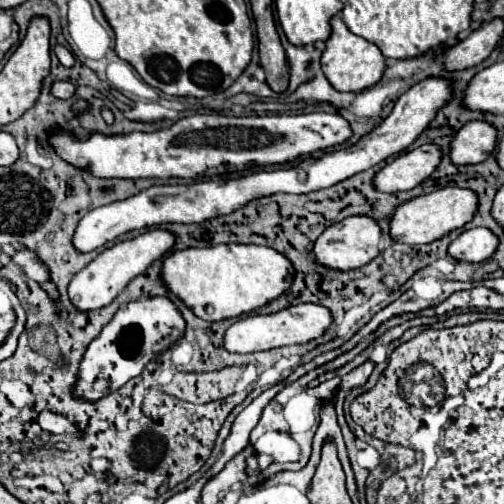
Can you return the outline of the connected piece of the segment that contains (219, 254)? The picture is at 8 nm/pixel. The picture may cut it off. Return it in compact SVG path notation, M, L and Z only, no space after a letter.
M220 244L206 248L176 250L164 260L162 278L166 286L192 308L202 320L226 320L248 314L280 298L294 280L294 266L278 250L256 244Z

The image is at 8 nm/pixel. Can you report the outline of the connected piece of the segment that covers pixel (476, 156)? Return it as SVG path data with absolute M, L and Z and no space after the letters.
M484 120L464 124L450 144L452 162L454 164L484 162L496 148L496 136L498 130Z

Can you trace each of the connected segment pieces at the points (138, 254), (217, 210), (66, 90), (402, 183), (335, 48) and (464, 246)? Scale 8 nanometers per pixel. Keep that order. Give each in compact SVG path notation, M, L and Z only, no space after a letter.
M152 228L132 240L124 240L124 242L116 242L114 246L106 248L104 252L100 252L84 270L80 270L70 286L68 286L68 296L72 300L72 304L78 310L88 312L88 308L98 308L104 304L110 304L124 288L126 284L136 278L138 274L142 274L154 260L162 258L172 246L174 246L174 234L170 234L170 230L164 228Z
M432 76L426 78L418 84L414 84L408 92L404 92L398 102L394 104L390 116L370 134L366 134L358 144L346 146L338 152L324 154L322 158L306 158L298 166L288 168L288 170L272 170L272 172L258 172L250 176L242 176L238 180L206 180L206 182L196 182L190 186L150 186L142 190L140 194L112 202L100 208L90 210L78 224L76 234L74 234L74 246L80 252L90 252L96 250L114 238L118 238L124 232L130 230L140 230L140 228L150 228L150 226L160 226L168 222L204 222L212 220L222 214L230 214L238 208L242 208L246 202L260 198L260 196L270 196L276 192L288 192L288 194L306 194L312 190L328 188L334 186L362 170L368 170L382 160L386 160L392 154L400 154L406 150L426 128L428 124L436 118L438 110L444 108L452 100L452 80L442 78L442 76Z
M64 80L52 82L52 88L50 88L52 96L56 96L56 98L70 98L74 94L74 90L76 90L76 86L70 82L64 82Z
M422 144L406 154L400 154L390 164L386 164L374 176L374 184L380 192L412 190L438 168L440 160L442 160L440 146Z
M334 16L330 24L332 24L332 36L326 40L326 50L322 54L322 72L326 74L328 82L340 92L362 92L380 82L386 70L386 58L378 50L378 46L352 34L340 16Z
M472 228L462 232L448 248L448 254L464 262L486 262L498 250L498 236L488 228Z

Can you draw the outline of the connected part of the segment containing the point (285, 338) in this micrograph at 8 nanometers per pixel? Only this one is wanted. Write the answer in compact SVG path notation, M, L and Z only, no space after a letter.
M298 304L298 306L288 306L286 310L280 310L276 314L268 316L248 316L244 320L238 320L232 324L226 334L224 334L224 346L228 352L262 352L262 350L272 350L288 344L306 344L314 338L320 338L328 326L332 324L332 314L326 306L322 304Z

